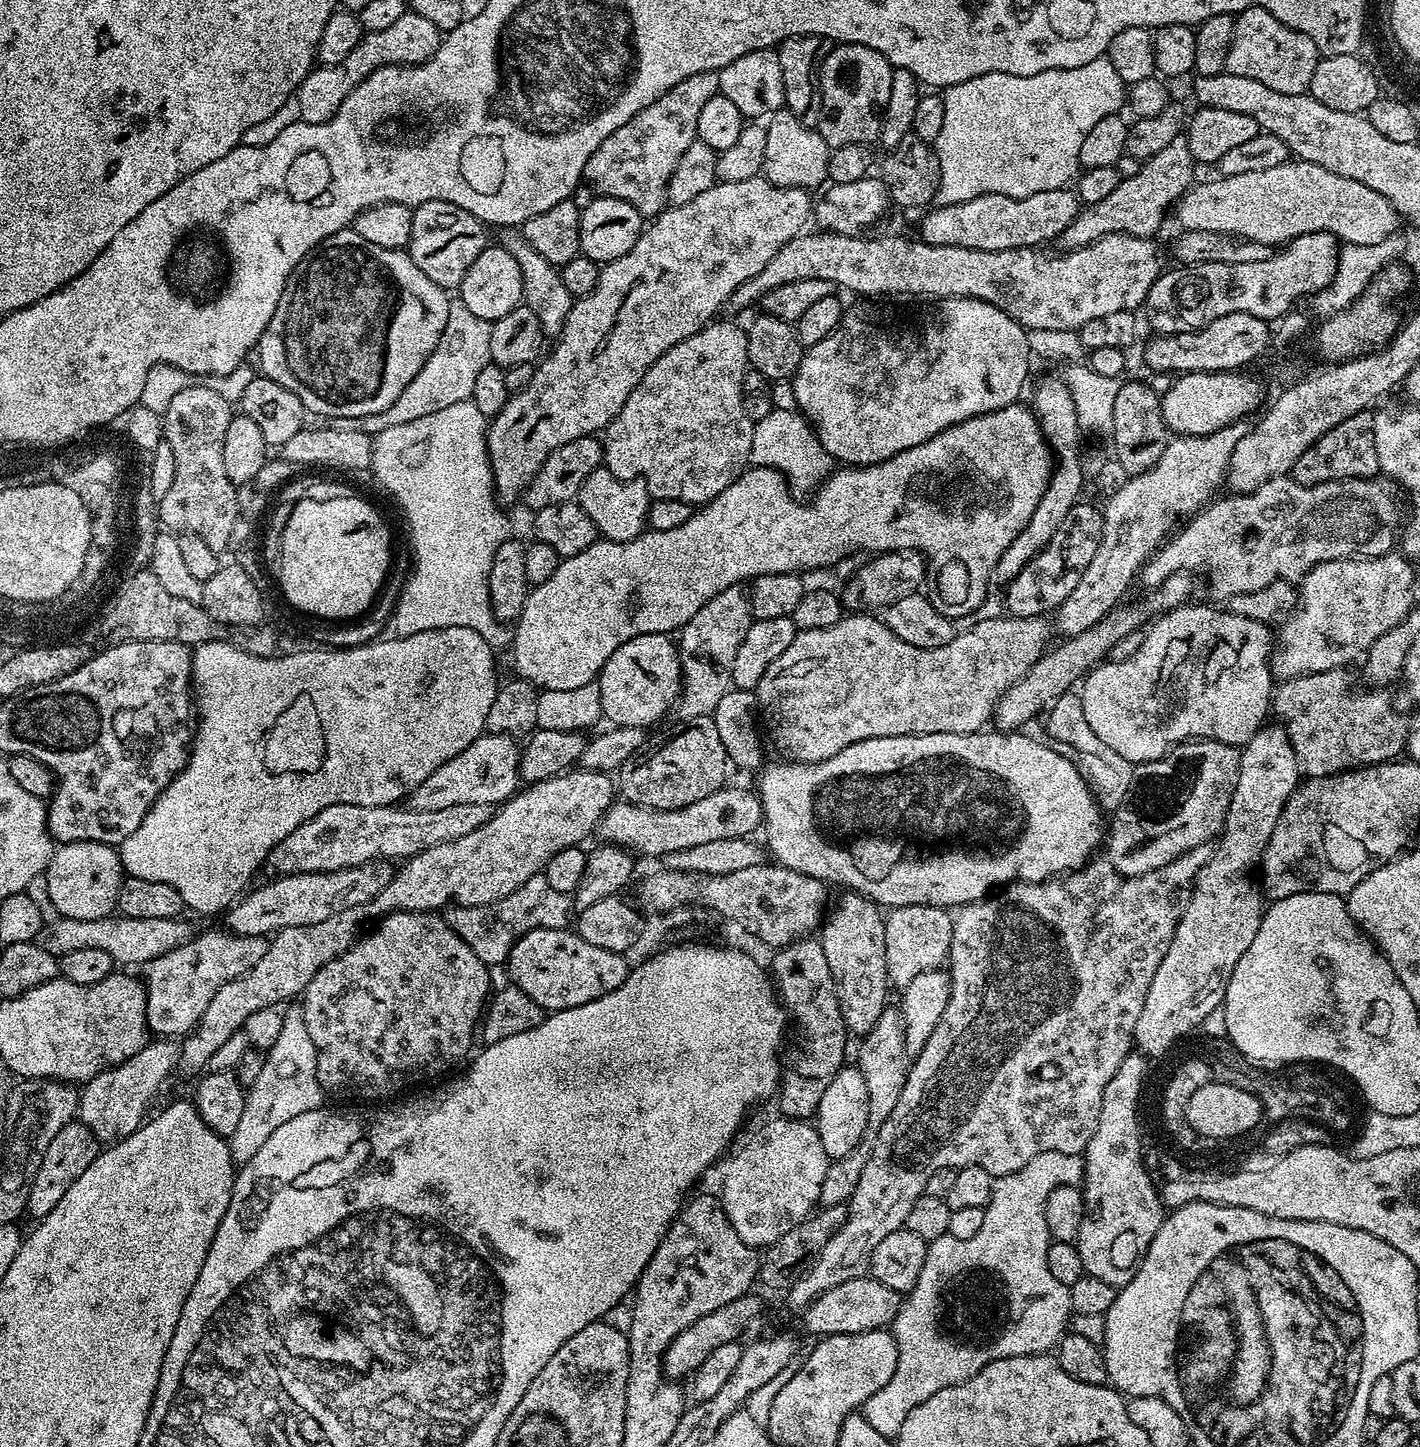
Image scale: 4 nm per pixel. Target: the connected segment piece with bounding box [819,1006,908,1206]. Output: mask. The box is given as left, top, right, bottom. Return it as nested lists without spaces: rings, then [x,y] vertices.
[[[892,1006],[885,1007],[878,1022],[859,1041],[860,1053],[854,1060],[855,1067],[860,1069],[862,1078],[866,1078],[866,1094],[868,1095],[868,1117],[866,1130],[862,1134],[860,1144],[850,1154],[841,1160],[833,1160],[826,1170],[826,1178],[822,1178],[822,1190],[819,1203],[845,1203],[854,1194],[854,1186],[858,1186],[858,1178],[862,1178],[862,1166],[866,1166],[866,1158],[870,1158],[870,1150],[874,1146],[874,1138],[878,1138],[878,1130],[882,1130],[882,1122],[890,1118],[898,1100],[898,1094],[905,1084],[908,1069],[908,1057],[905,1054],[904,1024],[901,1022],[899,1011]]]

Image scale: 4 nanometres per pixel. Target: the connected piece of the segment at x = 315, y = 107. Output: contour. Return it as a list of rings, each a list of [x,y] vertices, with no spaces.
[[[411,10],[404,12],[398,22],[394,22],[387,30],[368,32],[360,39],[358,46],[346,54],[341,64],[331,66],[316,66],[309,72],[308,77],[296,89],[294,98],[298,102],[300,119],[308,124],[321,124],[331,118],[336,108],[362,82],[374,68],[381,68],[387,64],[421,64],[436,53],[442,33],[430,22],[430,18],[422,18],[422,14]]]

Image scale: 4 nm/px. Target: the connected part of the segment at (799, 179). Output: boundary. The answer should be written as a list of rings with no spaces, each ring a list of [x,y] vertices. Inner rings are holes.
[[[790,111],[773,112],[766,124],[766,158],[762,175],[774,186],[819,189],[828,180],[829,151],[828,143],[815,128],[803,124]]]

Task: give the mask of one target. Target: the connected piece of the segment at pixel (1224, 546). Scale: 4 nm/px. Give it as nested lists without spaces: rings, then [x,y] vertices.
[[[1285,475],[1273,478],[1252,493],[1225,494],[1226,496],[1224,497],[1221,495],[1219,498],[1213,499],[1207,507],[1197,512],[1195,516],[1191,517],[1171,539],[1157,548],[1144,561],[1144,567],[1140,569],[1138,575],[1139,583],[1144,583],[1146,586],[1145,589],[1151,590],[1157,588],[1166,578],[1170,578],[1173,572],[1186,572],[1189,574],[1201,572],[1202,575],[1208,576],[1209,590],[1221,600],[1220,602],[1227,602],[1234,595],[1249,594],[1251,591],[1260,590],[1264,586],[1269,586],[1275,580],[1303,581],[1305,574],[1311,572],[1314,566],[1318,566],[1322,562],[1387,556],[1393,551],[1394,545],[1397,543],[1398,529],[1402,524],[1402,504],[1400,512],[1400,504],[1396,501],[1396,492],[1398,493],[1397,485],[1387,478],[1373,478],[1371,480],[1367,480],[1366,478],[1350,478],[1349,480],[1335,480],[1334,482],[1306,486],[1293,480],[1291,475]]]

